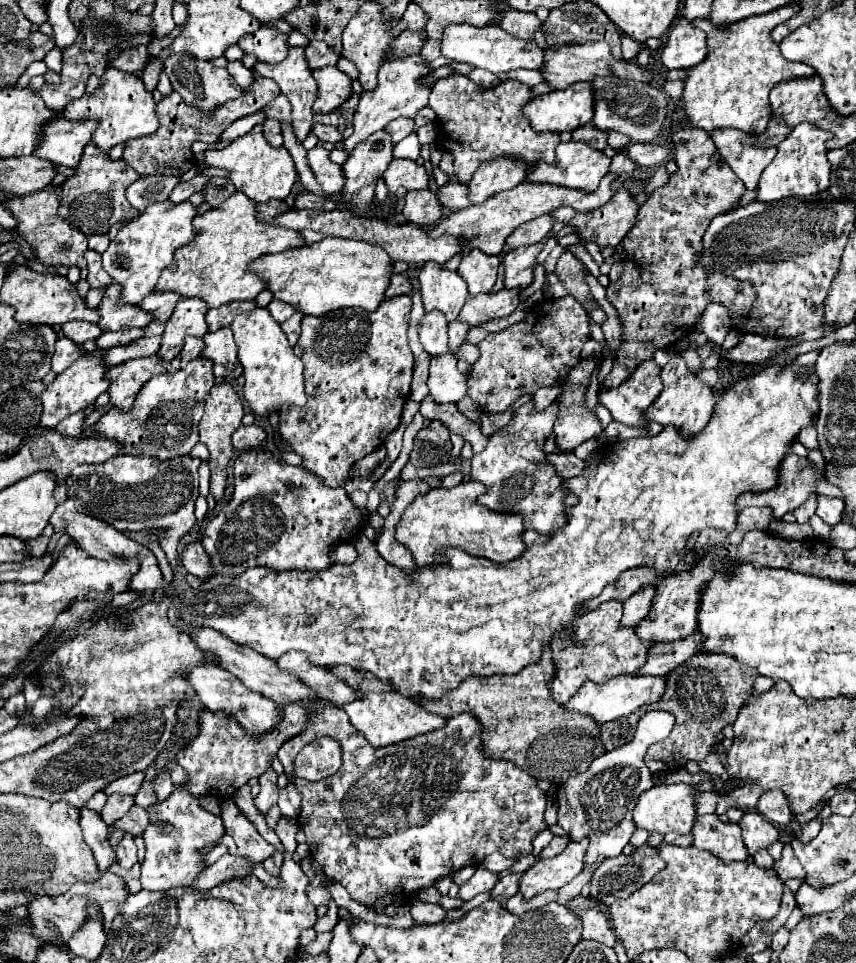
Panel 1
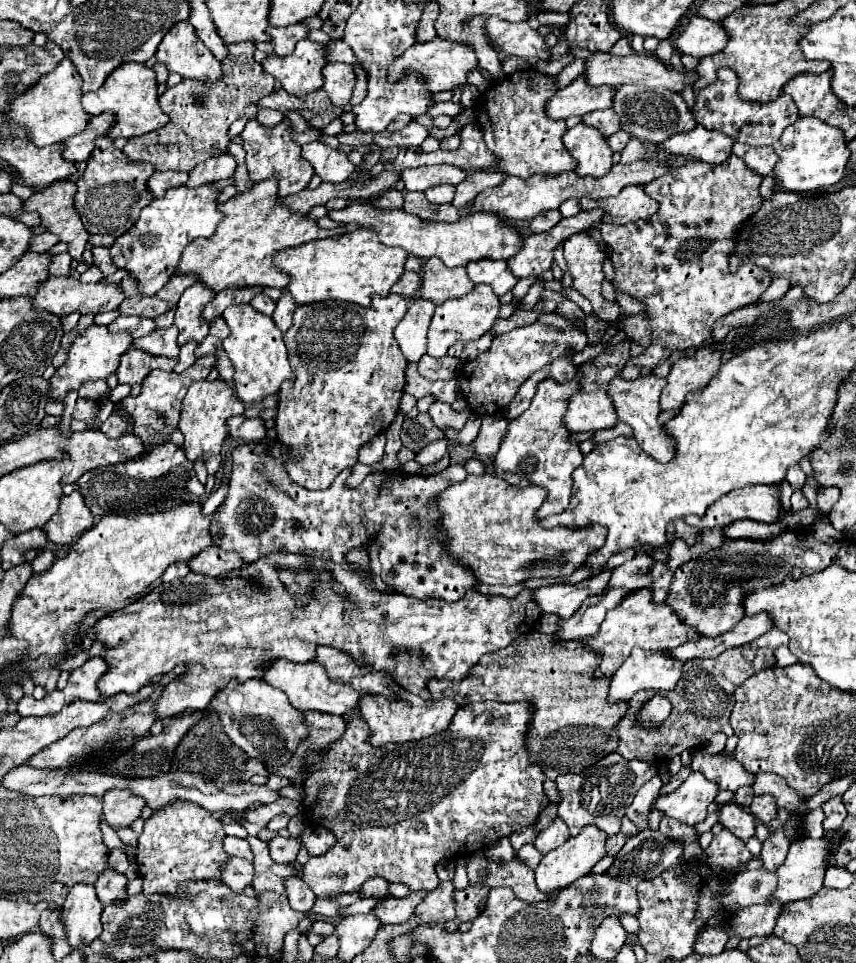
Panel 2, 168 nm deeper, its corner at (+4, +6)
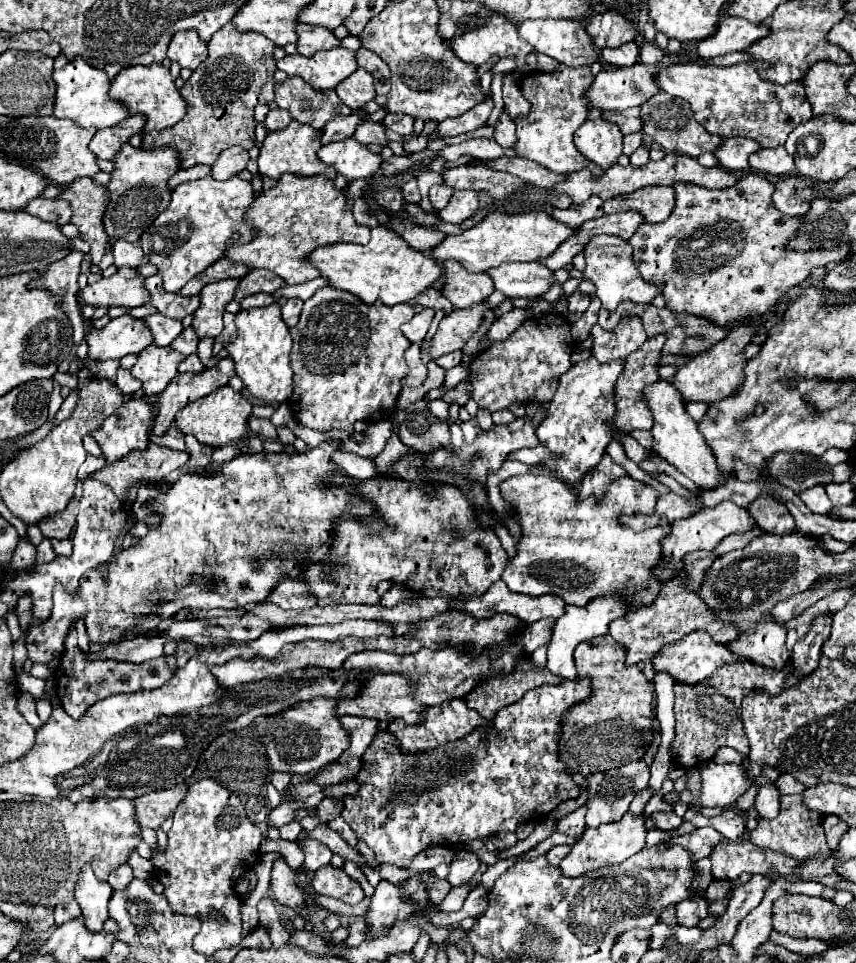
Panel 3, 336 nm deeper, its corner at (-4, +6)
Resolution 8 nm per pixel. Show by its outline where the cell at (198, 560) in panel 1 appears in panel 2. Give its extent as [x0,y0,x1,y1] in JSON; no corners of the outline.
[188,547,244,577]

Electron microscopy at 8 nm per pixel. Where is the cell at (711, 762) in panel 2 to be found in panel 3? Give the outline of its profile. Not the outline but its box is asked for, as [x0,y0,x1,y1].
[774,773,806,793]

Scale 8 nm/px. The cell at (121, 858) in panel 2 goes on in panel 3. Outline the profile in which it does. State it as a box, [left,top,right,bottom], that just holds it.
[108,863,134,889]

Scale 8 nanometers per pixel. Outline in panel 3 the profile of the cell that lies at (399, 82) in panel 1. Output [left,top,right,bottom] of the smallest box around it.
[448,15,534,67]

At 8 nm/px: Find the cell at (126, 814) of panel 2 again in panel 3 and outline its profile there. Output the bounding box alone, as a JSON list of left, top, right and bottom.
[134,783,188,829]

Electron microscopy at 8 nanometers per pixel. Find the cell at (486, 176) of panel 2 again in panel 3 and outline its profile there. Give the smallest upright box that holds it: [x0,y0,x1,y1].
[438,191,478,225]

